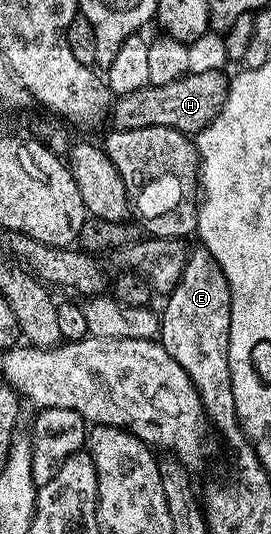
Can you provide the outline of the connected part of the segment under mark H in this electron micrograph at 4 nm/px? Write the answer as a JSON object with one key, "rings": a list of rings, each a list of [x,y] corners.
{"rings":[[[223,71],[196,75],[188,73],[177,81],[169,81],[169,85],[143,87],[137,93],[120,95],[111,104],[110,126],[117,131],[138,127],[168,127],[194,137],[219,116],[219,110],[227,99],[228,82],[228,76]]]}

